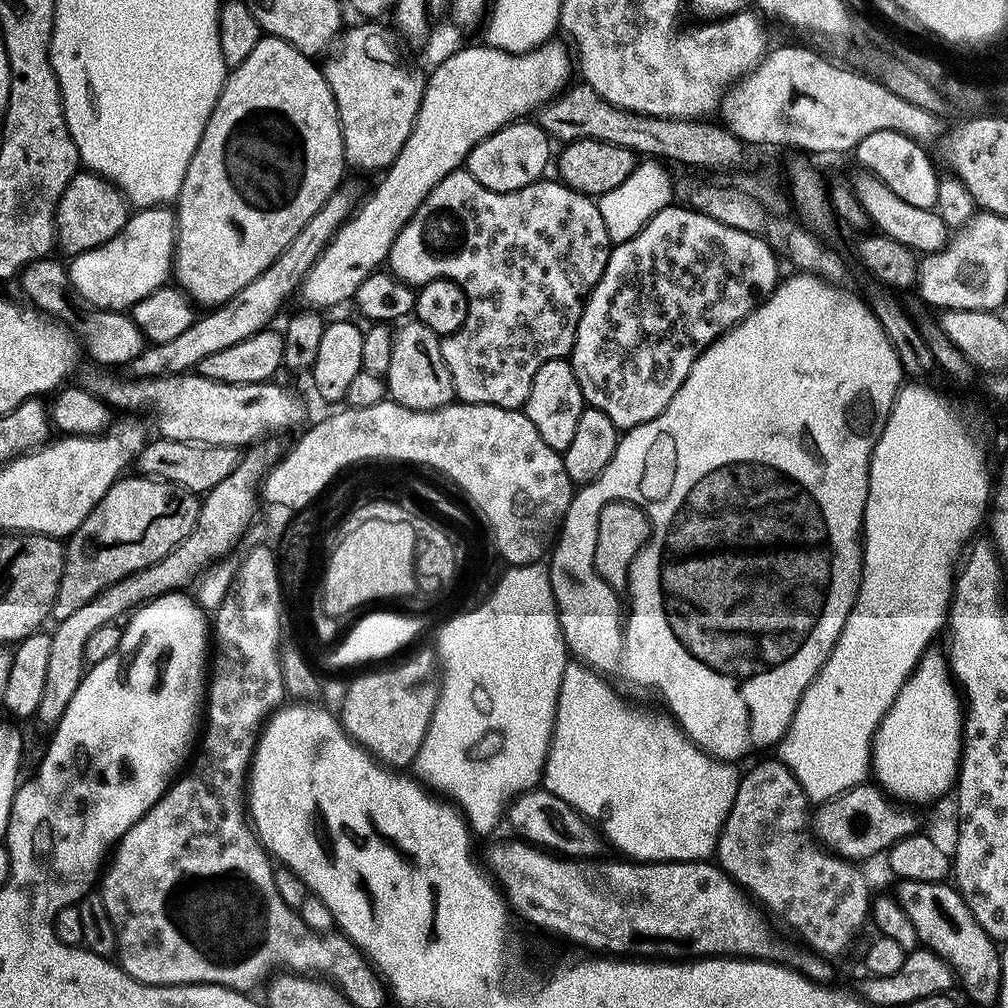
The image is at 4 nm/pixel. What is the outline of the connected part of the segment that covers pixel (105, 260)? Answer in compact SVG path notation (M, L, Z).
M167 207L137 211L129 215L124 229L110 242L71 257L67 265L71 291L93 309L109 308L112 312L131 309L146 294L169 283L175 243L176 218Z

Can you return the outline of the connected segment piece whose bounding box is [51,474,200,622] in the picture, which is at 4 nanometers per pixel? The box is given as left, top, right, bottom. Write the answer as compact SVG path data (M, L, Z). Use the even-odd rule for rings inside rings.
M139 474L127 476L112 483L67 541L62 582L58 582L58 594L52 607L53 621L69 617L119 579L157 564L194 530L200 513L197 493L162 479Z

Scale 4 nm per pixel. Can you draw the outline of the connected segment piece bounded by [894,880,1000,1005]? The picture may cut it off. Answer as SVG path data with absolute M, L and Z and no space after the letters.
M900 880L900 889L894 892L896 901L906 910L906 918L914 922L914 930L918 934L921 945L938 954L948 963L949 969L954 973L955 979L960 980L964 992L976 1004L995 1005L1000 998L1000 952L985 928L974 918L968 909L968 903L951 883L941 882L914 882L913 880Z

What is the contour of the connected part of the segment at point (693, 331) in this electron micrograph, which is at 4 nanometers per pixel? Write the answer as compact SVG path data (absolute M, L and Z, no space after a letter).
M669 206L651 217L632 238L613 247L602 278L584 302L570 363L585 405L602 410L618 430L658 418L709 344L746 319L776 289L776 259L763 235L724 225L695 207Z

